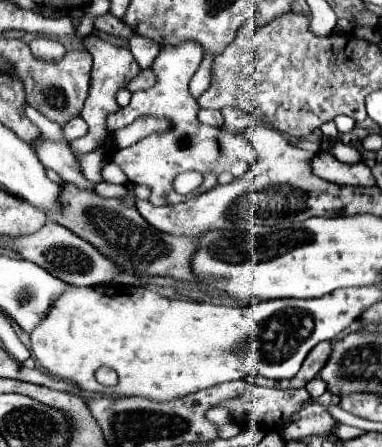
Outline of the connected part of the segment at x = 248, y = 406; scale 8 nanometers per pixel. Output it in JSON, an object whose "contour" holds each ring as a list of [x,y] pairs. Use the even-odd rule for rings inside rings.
{"contour":[[[251,385],[247,395],[241,395],[239,399],[227,399],[227,403],[219,403],[219,407],[229,409],[239,427],[243,411],[253,417],[263,431],[279,431],[279,427],[285,427],[285,423],[291,421],[295,411],[301,411],[307,399],[311,399],[307,389],[269,389]]]}

